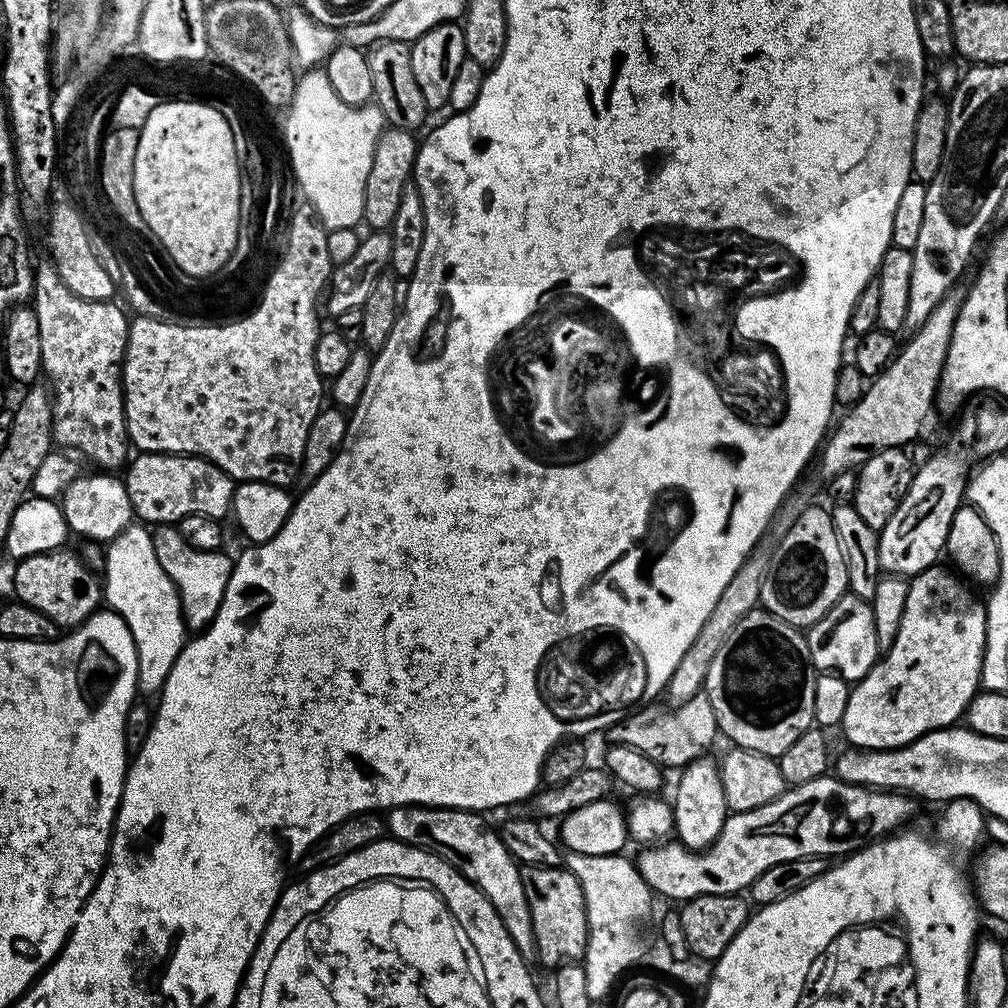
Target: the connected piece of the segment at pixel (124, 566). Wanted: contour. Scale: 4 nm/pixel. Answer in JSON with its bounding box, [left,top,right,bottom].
[102,522,186,693]

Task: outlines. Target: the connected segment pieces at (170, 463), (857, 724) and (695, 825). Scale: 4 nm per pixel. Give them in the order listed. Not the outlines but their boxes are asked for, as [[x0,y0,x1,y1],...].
[[123,452,234,526],[842,566,986,750],[671,759,730,852]]

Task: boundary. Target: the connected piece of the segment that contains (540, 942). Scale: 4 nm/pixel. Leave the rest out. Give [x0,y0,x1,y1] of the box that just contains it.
[521,867,588,970]

